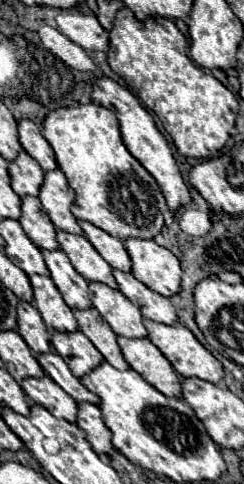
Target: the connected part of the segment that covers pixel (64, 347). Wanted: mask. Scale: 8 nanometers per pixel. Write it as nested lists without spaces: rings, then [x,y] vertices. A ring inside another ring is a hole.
[[[53,332],[51,344],[57,354],[69,364],[69,368],[73,368],[73,374],[77,378],[83,378],[103,362],[101,352],[89,344],[89,338],[83,332]]]

